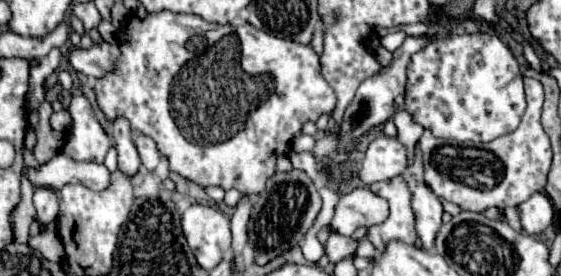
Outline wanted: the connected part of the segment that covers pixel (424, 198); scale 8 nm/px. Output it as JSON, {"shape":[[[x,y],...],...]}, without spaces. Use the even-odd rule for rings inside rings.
{"shape":[[[416,145],[414,151],[414,163],[406,167],[402,173],[406,179],[410,193],[412,193],[412,207],[416,215],[416,233],[420,237],[420,243],[424,249],[434,247],[434,237],[442,225],[442,203],[440,197],[434,195],[434,191],[424,181],[424,165],[422,165],[422,151]]]}

